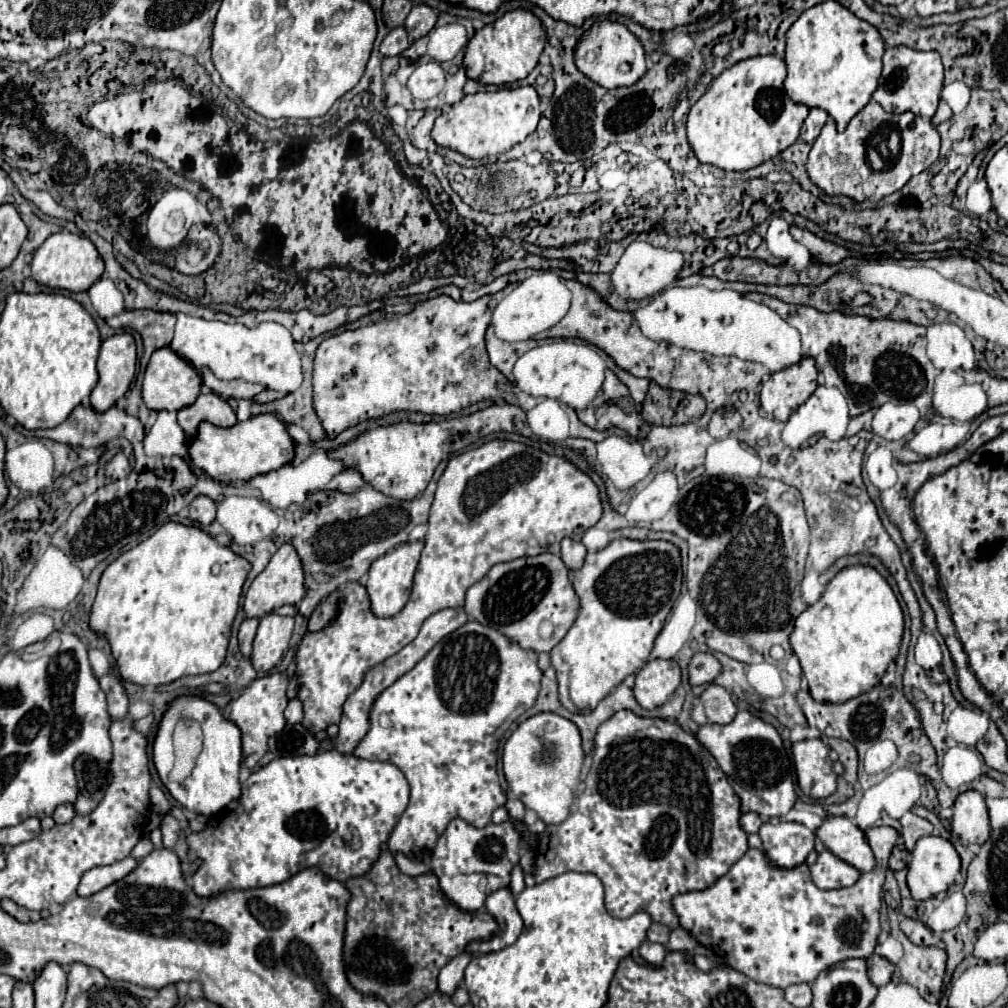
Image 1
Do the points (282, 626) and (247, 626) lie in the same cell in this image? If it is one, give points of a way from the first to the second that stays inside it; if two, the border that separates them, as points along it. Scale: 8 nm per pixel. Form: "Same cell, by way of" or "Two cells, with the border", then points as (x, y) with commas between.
Two cells, with the border (250, 660), (252, 652), (252, 643), (254, 642), (256, 631), (258, 630), (259, 620)

